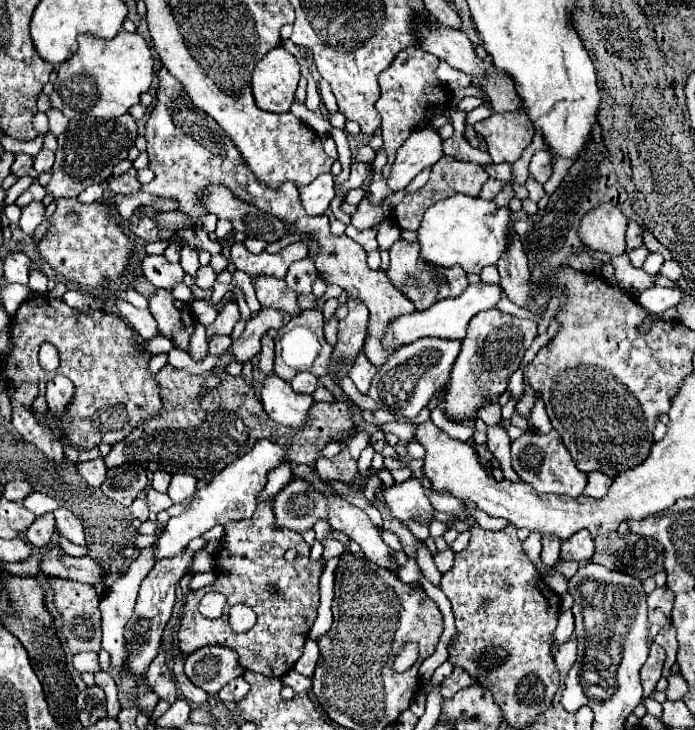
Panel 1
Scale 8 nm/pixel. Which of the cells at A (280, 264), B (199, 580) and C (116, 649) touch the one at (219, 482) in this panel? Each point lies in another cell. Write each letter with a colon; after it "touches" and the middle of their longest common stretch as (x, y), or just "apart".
A: apart
B: apart
C: touches (152, 554)

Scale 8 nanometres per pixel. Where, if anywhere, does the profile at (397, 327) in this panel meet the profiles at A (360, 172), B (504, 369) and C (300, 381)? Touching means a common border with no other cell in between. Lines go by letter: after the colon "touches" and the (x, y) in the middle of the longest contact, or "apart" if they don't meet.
A: apart
B: touches (471, 319)
C: apart

